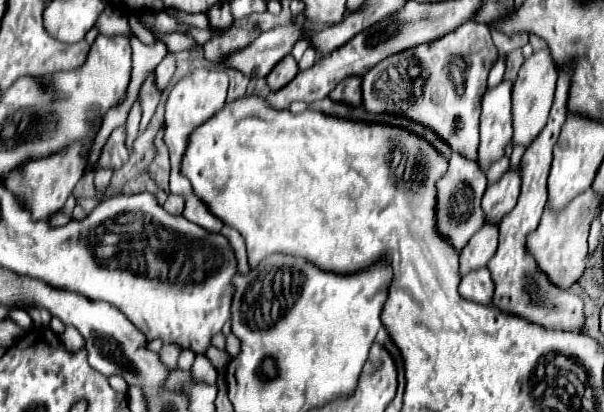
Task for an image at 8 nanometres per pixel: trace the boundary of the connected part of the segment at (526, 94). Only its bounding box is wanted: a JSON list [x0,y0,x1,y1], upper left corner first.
[513,51,557,147]

